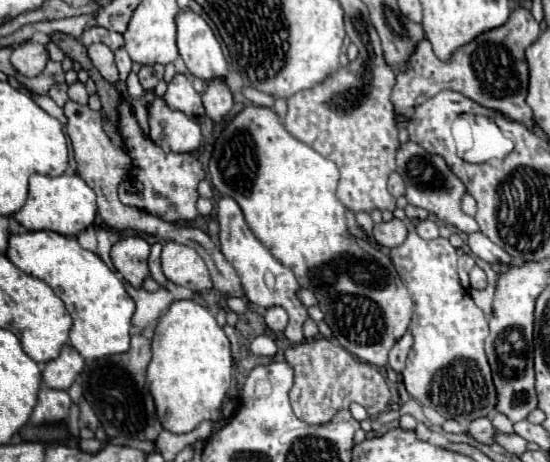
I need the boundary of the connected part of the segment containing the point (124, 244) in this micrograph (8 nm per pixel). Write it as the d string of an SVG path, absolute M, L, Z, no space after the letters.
M137 236L119 240L111 248L111 260L113 260L115 270L133 288L141 288L145 276L149 274L147 258L149 258L149 244Z

